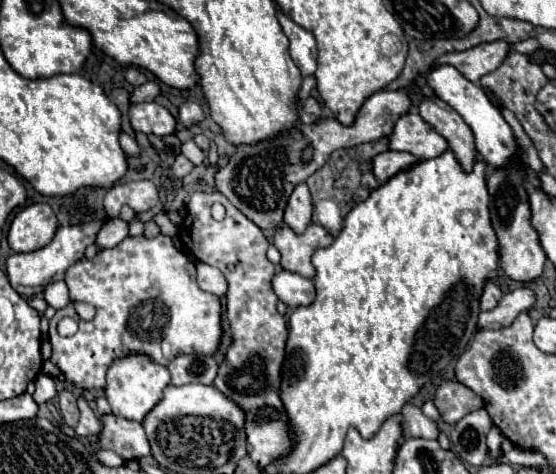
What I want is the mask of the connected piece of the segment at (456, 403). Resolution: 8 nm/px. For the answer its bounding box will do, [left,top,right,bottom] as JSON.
[434,380,484,424]

